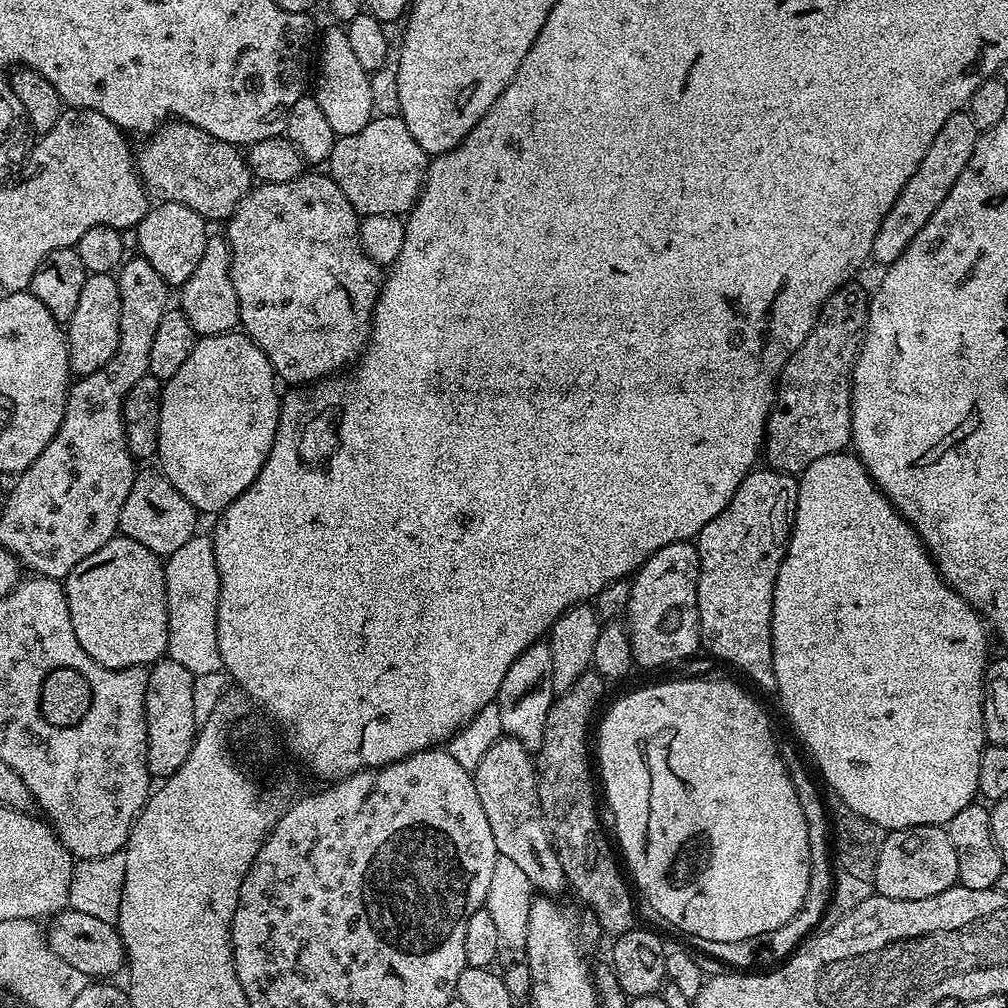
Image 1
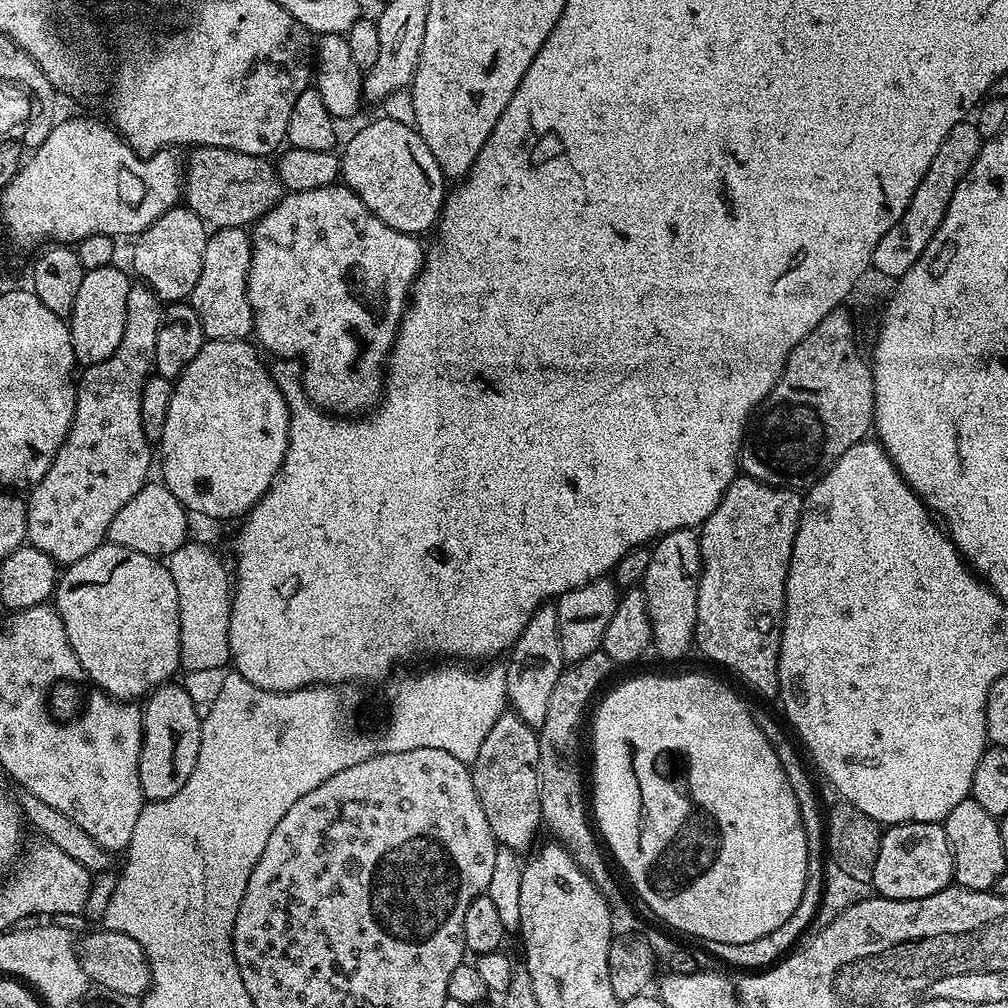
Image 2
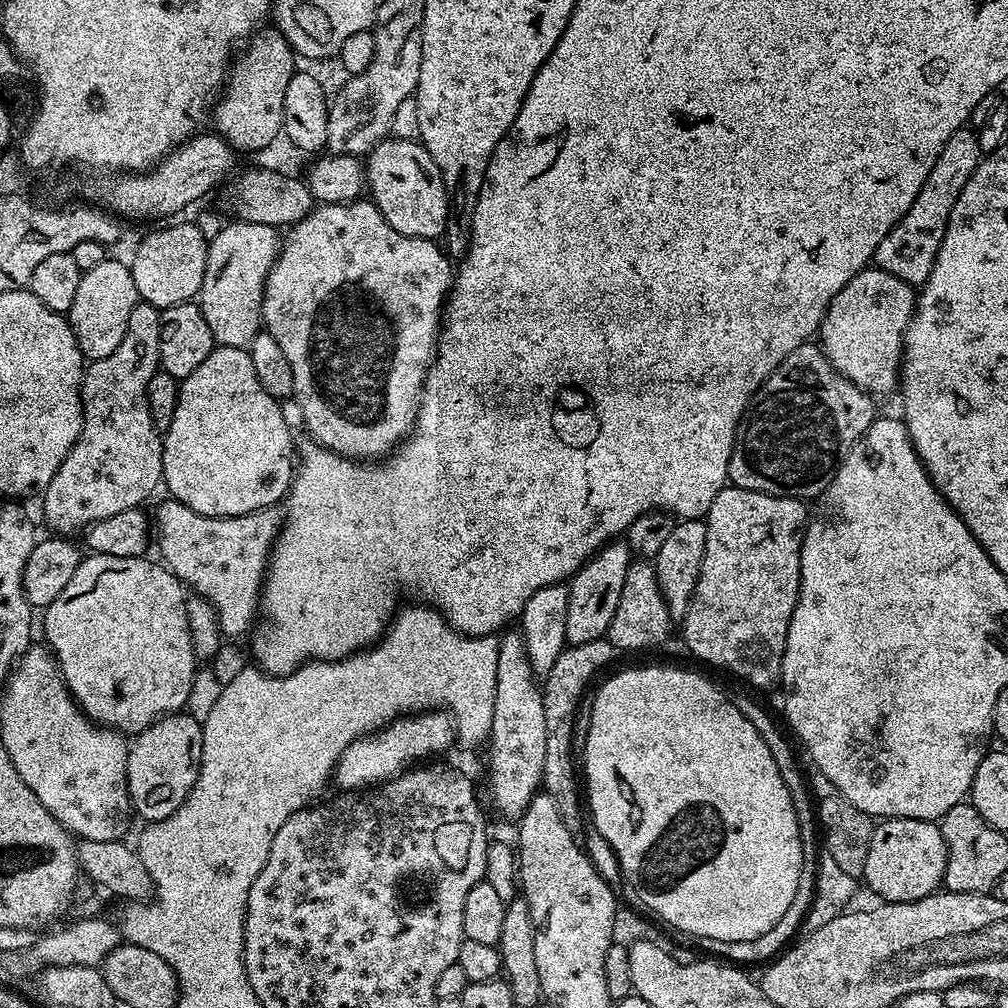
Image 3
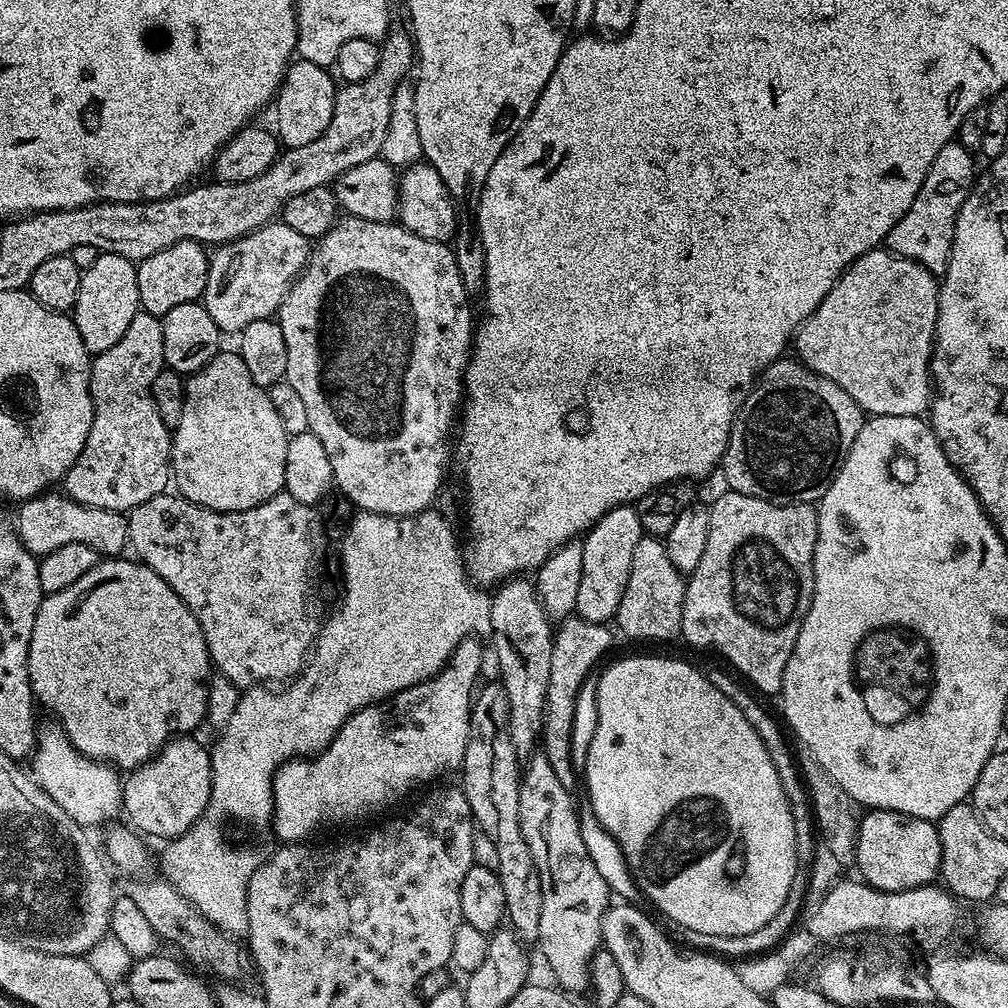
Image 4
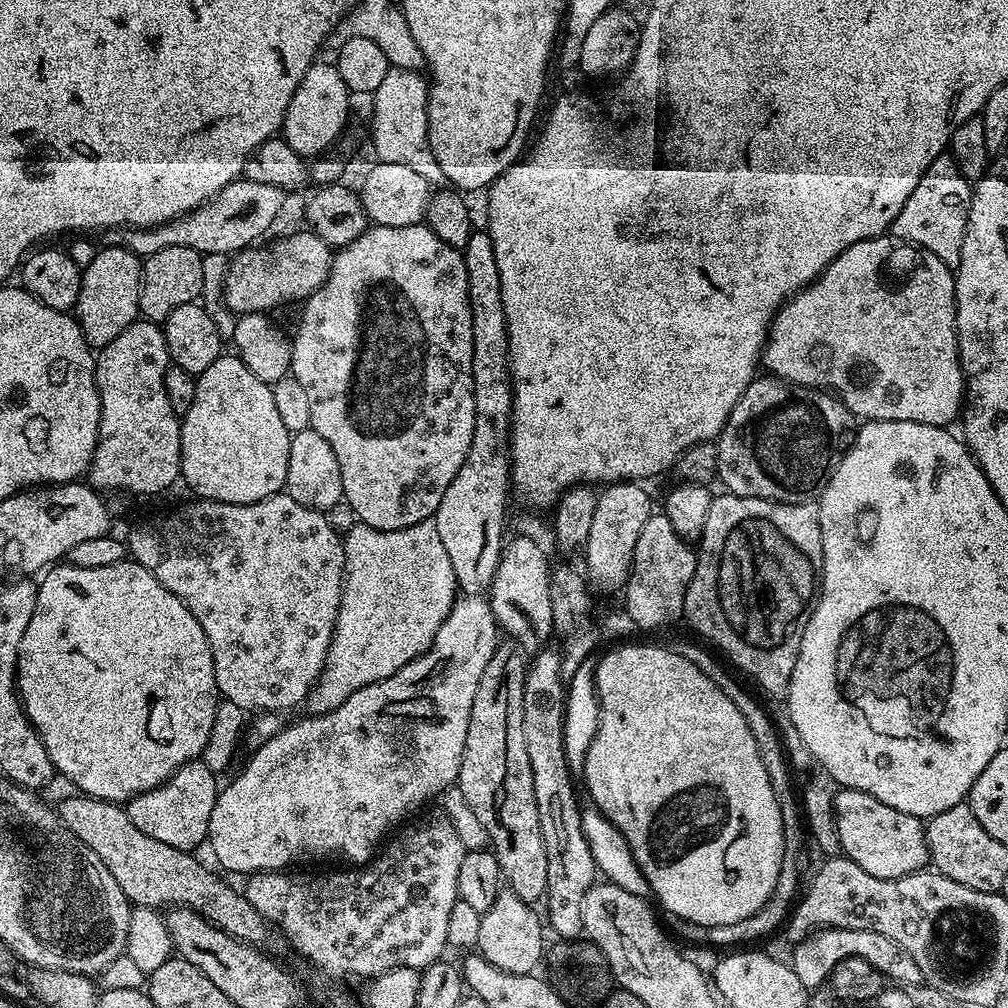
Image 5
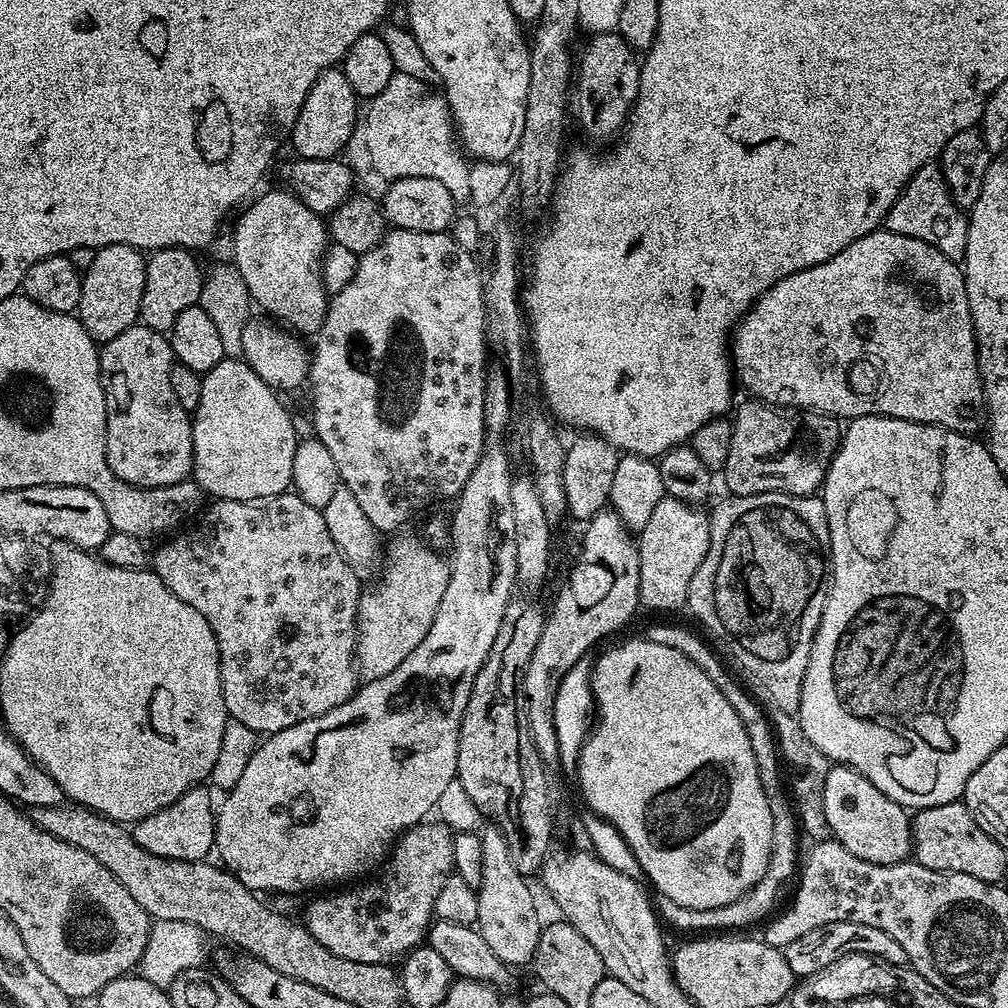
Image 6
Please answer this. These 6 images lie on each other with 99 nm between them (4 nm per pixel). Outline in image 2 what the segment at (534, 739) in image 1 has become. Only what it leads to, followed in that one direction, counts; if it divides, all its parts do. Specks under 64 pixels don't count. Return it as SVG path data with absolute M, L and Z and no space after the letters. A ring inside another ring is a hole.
M555 607L539 608L532 615L530 622L526 622L526 630L522 630L522 634L512 645L508 658L509 660L506 660L506 690L511 711L515 712L518 718L522 718L522 722L539 730L542 722L546 722L550 694L566 667L560 645L558 614Z

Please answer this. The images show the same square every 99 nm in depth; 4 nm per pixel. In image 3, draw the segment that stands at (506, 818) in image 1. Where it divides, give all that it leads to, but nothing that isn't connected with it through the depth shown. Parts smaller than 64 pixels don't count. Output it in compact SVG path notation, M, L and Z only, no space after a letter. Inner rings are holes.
M505 631L499 637L498 682L494 690L492 735L487 748L488 784L492 787L492 800L502 815L516 822L542 788L546 758L546 710L544 694L530 666L523 635L512 631Z

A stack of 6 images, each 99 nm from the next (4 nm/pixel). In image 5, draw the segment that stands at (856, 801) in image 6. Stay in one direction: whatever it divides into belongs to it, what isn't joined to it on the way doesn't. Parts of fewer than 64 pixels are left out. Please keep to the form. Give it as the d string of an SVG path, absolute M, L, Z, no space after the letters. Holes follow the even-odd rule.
M840 788L836 793L836 840L841 844L843 855L858 862L866 874L874 874L874 878L902 878L906 874L914 874L929 867L928 839L924 836L926 824L919 816L902 814L902 810L894 810L894 806L886 806L886 802L878 802L870 794L853 788Z

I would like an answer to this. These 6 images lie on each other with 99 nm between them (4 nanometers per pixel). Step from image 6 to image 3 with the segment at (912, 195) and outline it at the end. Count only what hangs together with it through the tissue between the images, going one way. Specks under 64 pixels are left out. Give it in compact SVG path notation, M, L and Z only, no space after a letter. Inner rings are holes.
M965 126L950 134L946 146L942 146L942 154L938 154L938 162L934 162L934 170L922 182L922 190L918 190L918 198L914 198L914 206L906 210L906 214L878 242L878 250L874 257L875 267L886 270L907 284L922 286L928 281L930 270L934 266L934 258L938 258L938 246L942 246L942 238L946 234L946 226L950 218L950 210L954 210L954 202L958 202L958 194L962 194L962 186L974 174L980 165L982 153L976 132Z

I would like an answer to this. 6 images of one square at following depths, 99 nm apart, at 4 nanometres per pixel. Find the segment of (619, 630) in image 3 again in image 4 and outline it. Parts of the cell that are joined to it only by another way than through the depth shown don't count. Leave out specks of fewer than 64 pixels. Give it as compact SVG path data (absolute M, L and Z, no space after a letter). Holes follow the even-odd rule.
M647 534L641 536L638 546L634 546L630 582L626 582L626 594L622 594L622 602L616 611L615 627L620 627L632 640L677 639L682 626L685 583L685 573L680 572L674 562L670 562L663 539Z

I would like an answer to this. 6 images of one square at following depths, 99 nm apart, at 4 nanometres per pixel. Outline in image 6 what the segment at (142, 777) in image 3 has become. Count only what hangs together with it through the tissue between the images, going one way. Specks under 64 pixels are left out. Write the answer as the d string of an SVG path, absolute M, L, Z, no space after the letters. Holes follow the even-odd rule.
M204 786L191 788L170 802L170 806L137 820L130 828L134 842L158 858L207 861L216 846L216 812L214 804L212 808L212 796L206 789Z

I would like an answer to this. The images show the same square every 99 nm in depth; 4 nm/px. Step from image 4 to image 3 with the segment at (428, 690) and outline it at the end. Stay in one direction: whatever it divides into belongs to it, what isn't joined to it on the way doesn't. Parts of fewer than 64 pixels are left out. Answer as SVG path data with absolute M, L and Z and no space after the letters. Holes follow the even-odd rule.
M429 710L405 714L379 732L372 732L361 740L355 740L337 762L334 780L335 783L340 783L339 787L344 790L370 788L383 784L385 780L393 780L400 773L409 771L429 758L439 757L436 756L439 752L446 751L451 744L456 743L456 726L447 711Z

